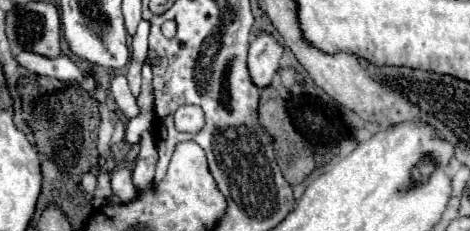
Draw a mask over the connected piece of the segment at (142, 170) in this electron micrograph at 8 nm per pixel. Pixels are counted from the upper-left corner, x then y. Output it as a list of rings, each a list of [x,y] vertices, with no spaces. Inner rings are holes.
[[[144,130],[140,134],[140,152],[138,152],[138,158],[136,158],[134,170],[132,170],[132,184],[136,186],[138,194],[142,194],[150,188],[156,162],[158,162],[156,136],[152,130]]]

